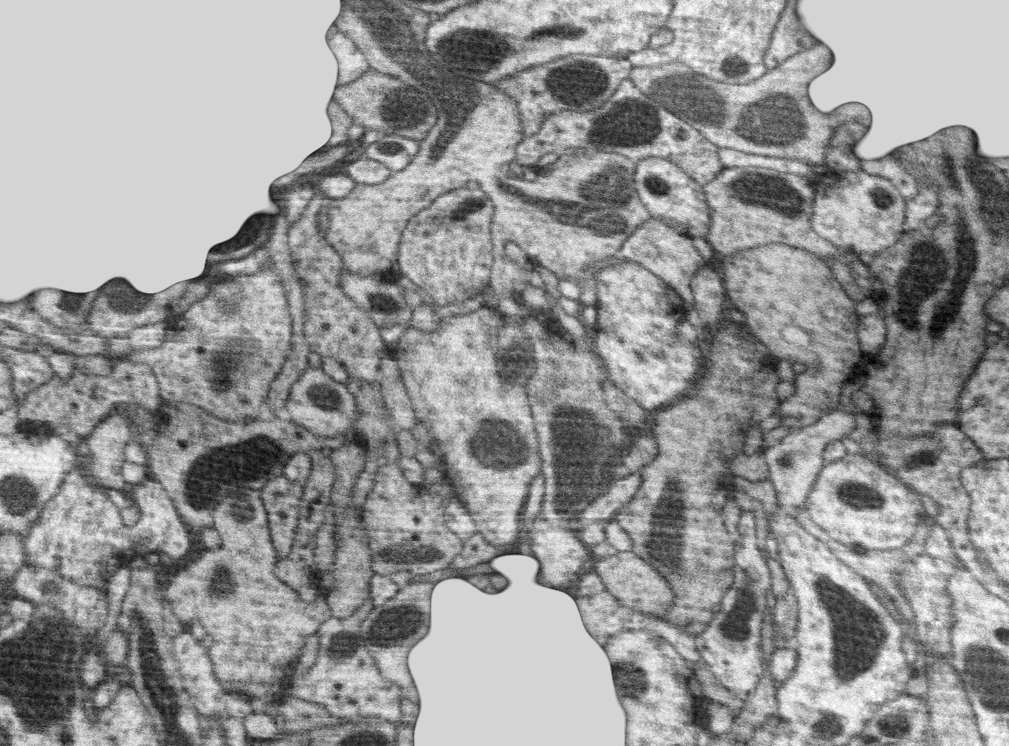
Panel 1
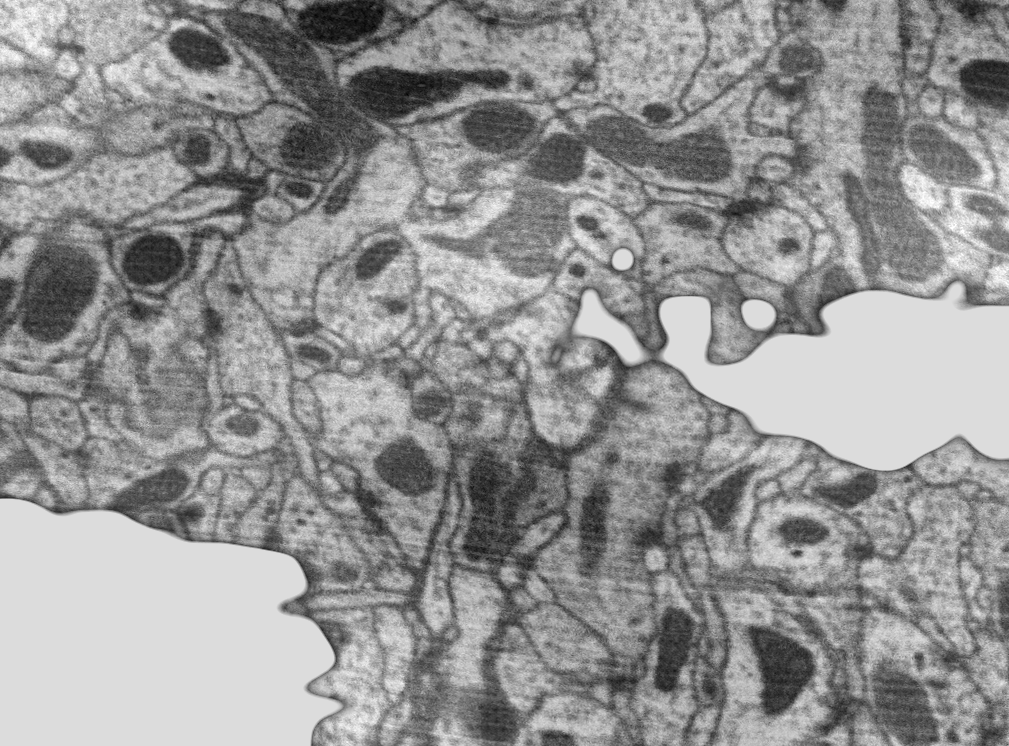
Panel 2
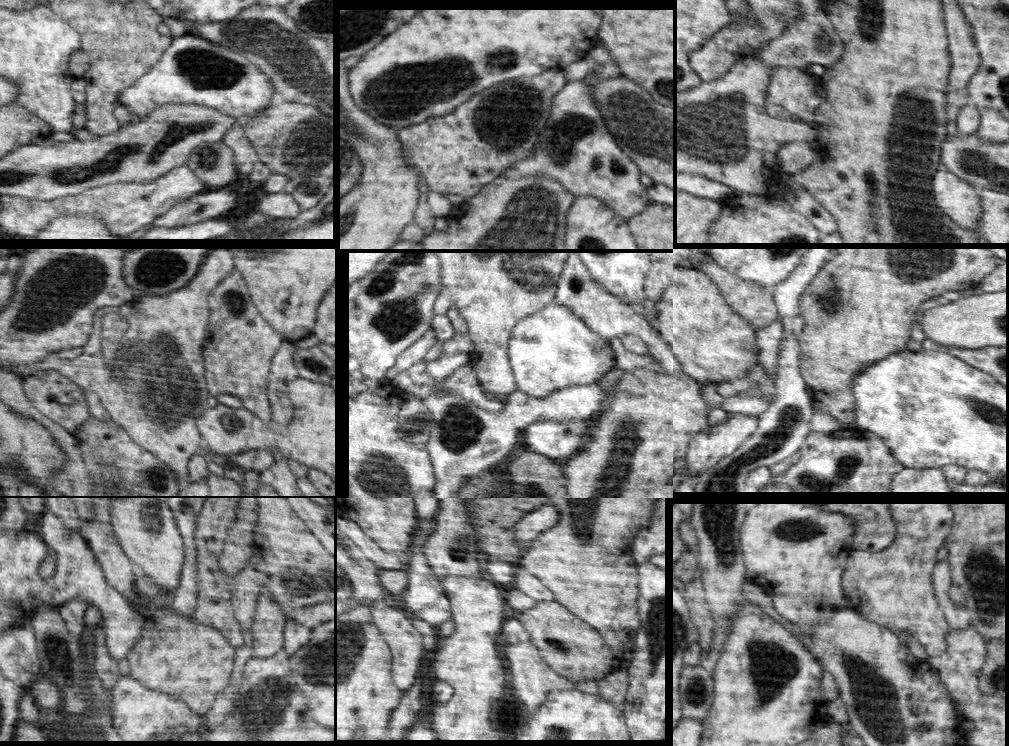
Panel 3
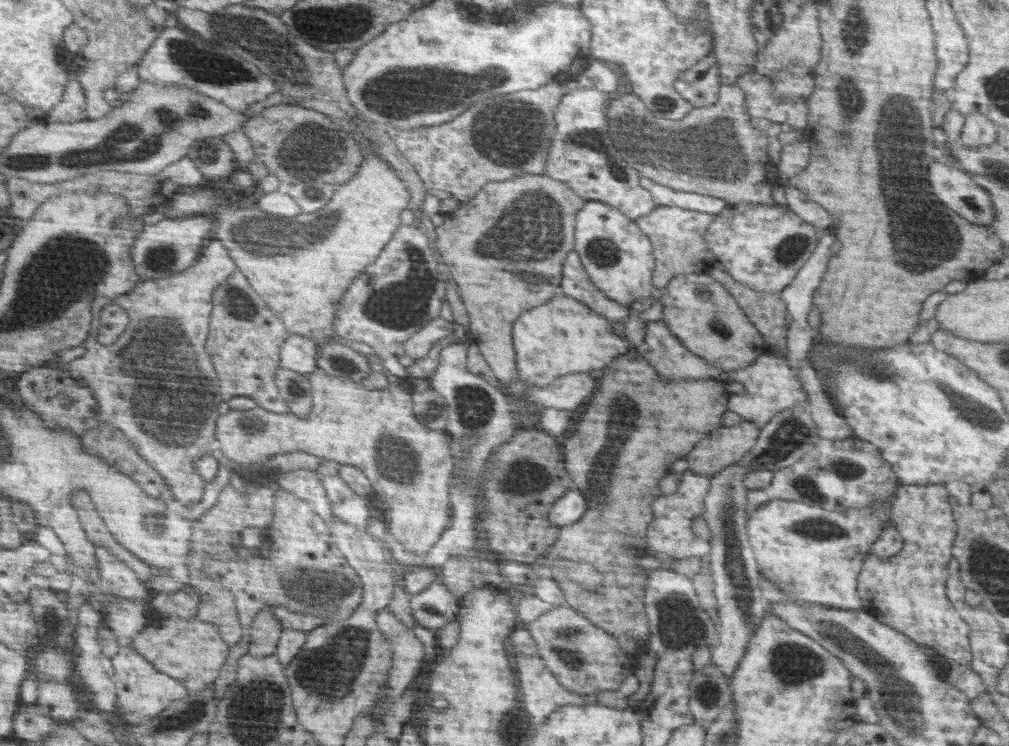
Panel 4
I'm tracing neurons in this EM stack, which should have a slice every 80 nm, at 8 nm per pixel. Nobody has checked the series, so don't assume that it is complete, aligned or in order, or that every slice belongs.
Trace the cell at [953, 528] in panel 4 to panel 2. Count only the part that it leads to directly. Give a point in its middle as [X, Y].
[929, 566]

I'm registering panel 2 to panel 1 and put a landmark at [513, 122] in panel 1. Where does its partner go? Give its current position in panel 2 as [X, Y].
[423, 162]

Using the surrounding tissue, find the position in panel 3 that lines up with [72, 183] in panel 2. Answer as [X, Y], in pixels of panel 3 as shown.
[77, 199]

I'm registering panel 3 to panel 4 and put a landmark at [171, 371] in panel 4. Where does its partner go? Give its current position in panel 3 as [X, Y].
[166, 368]

